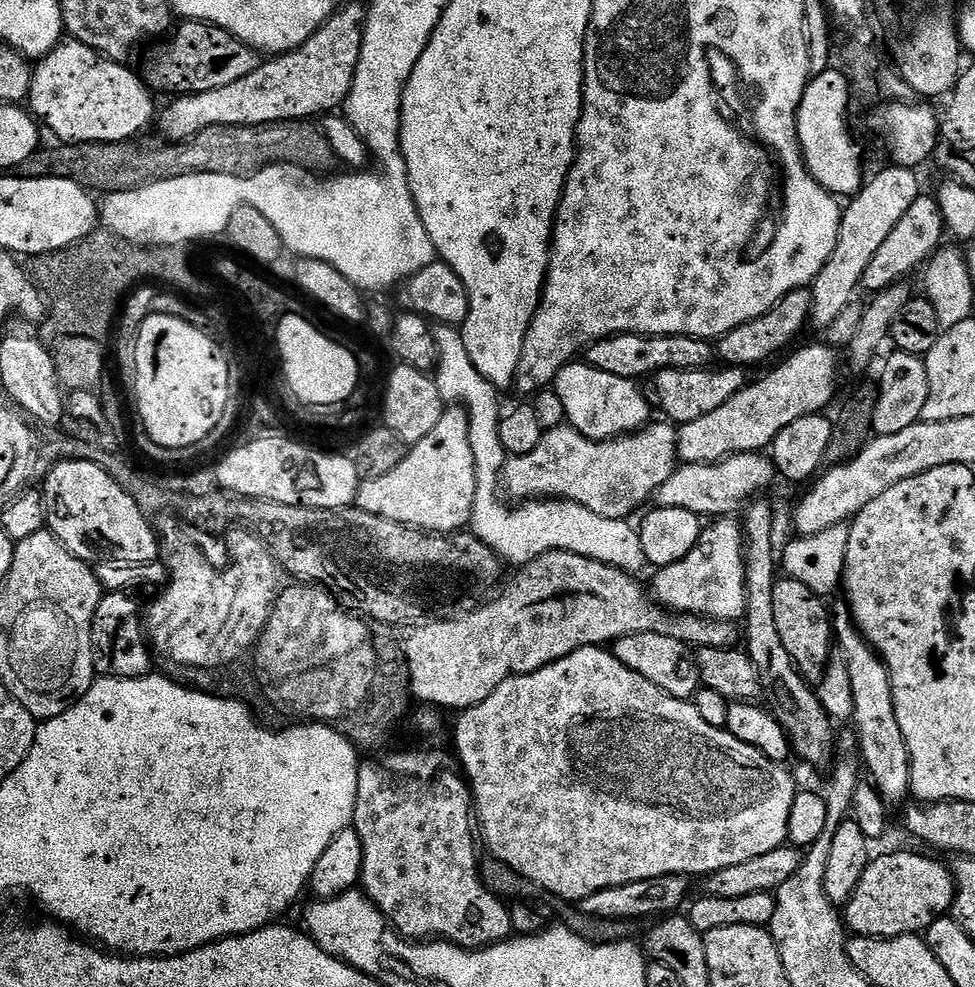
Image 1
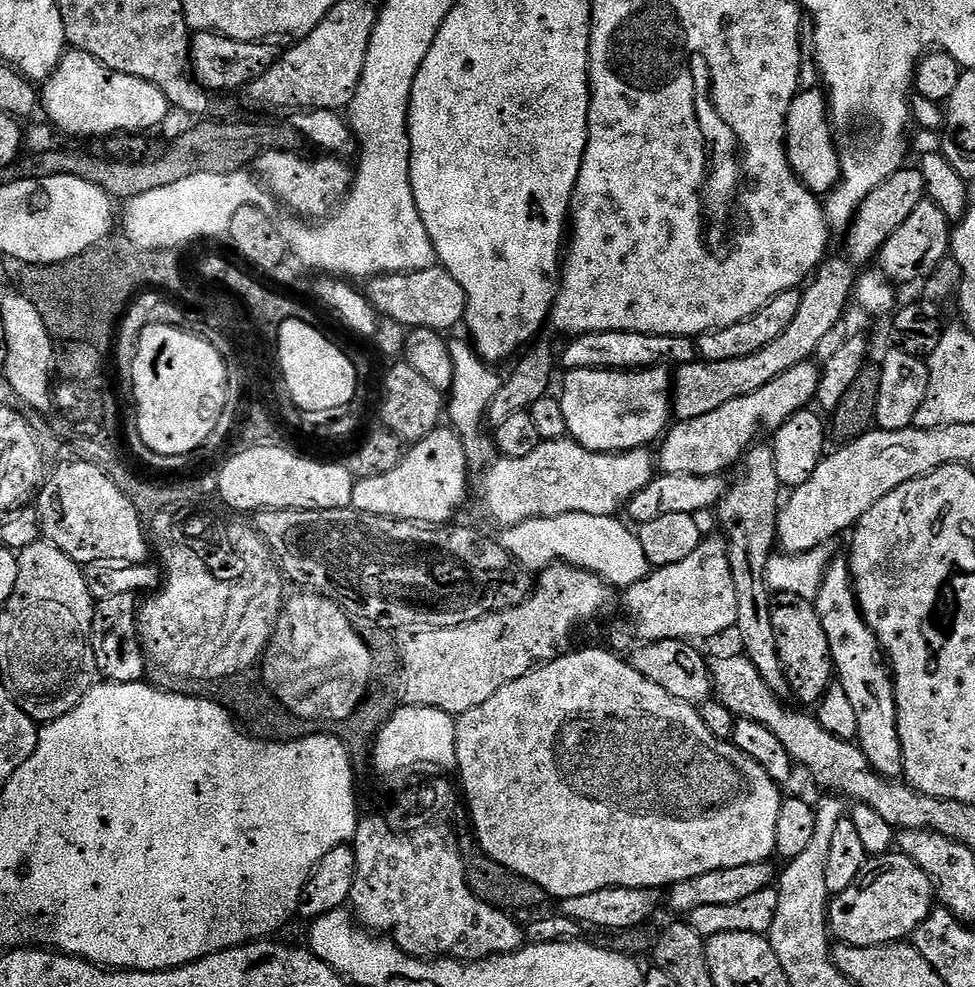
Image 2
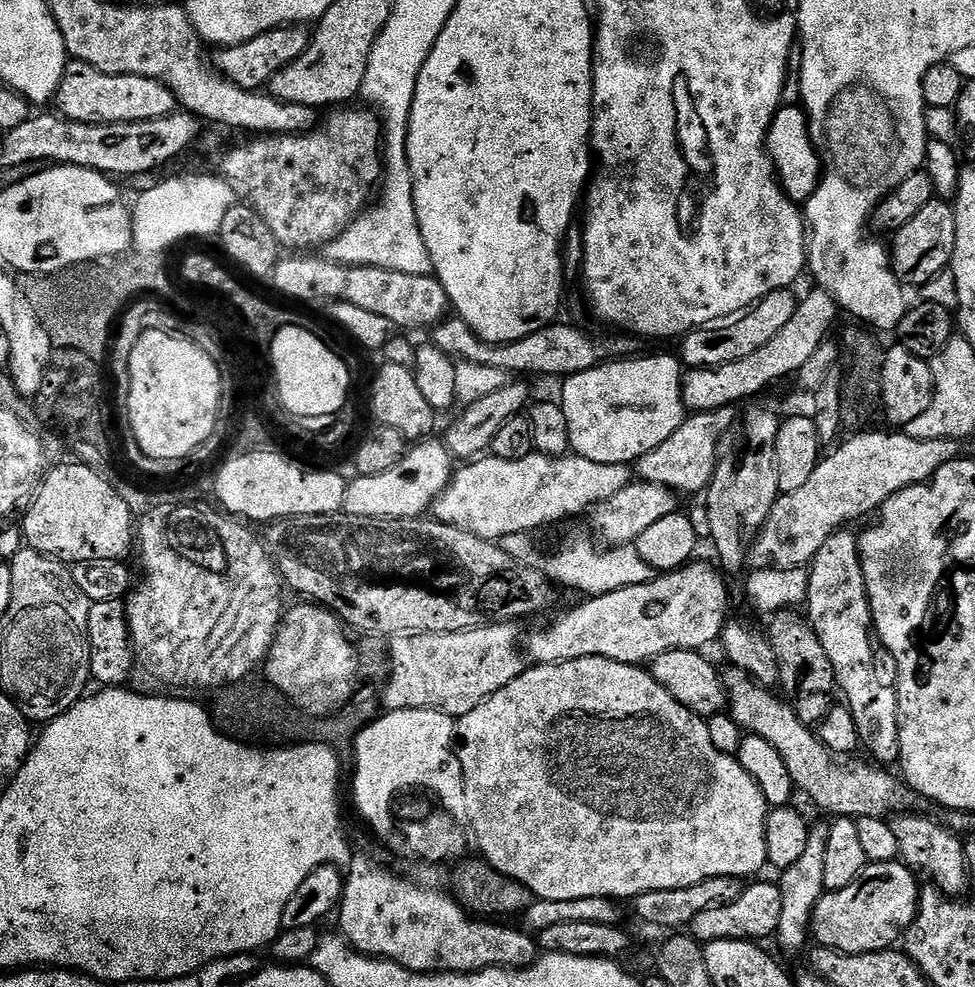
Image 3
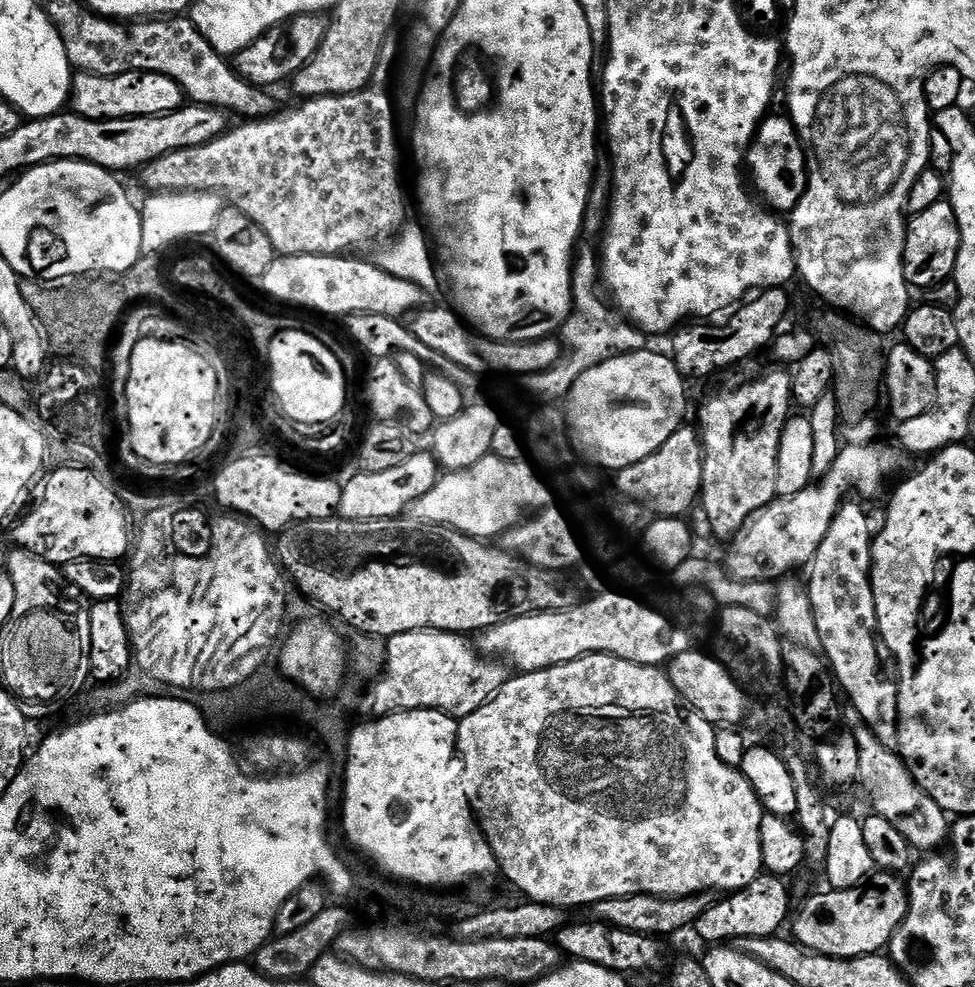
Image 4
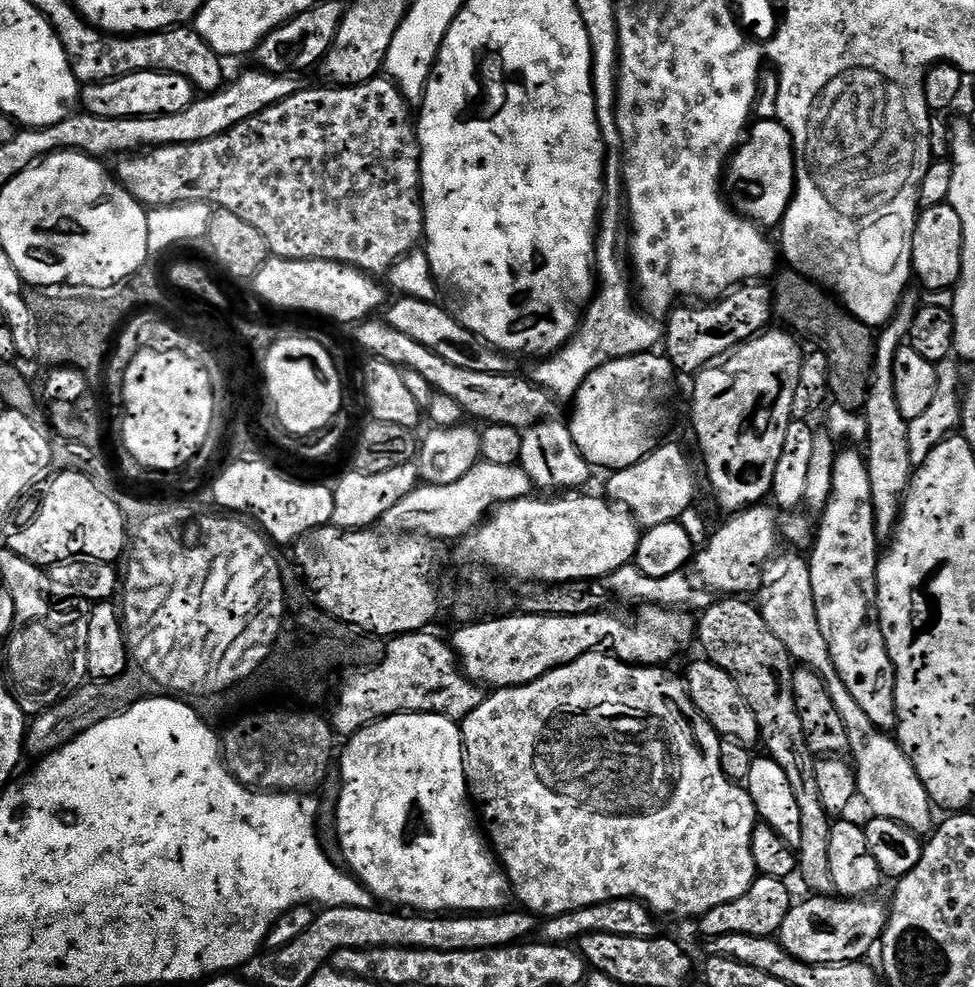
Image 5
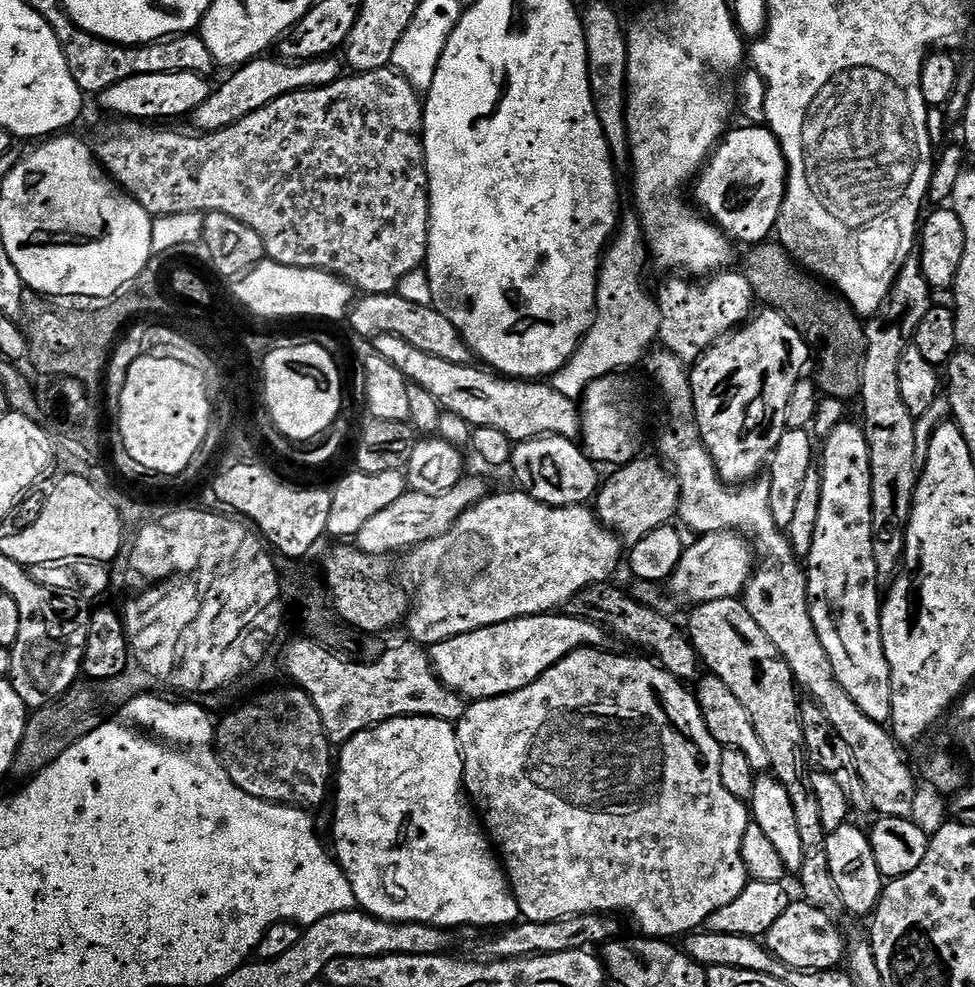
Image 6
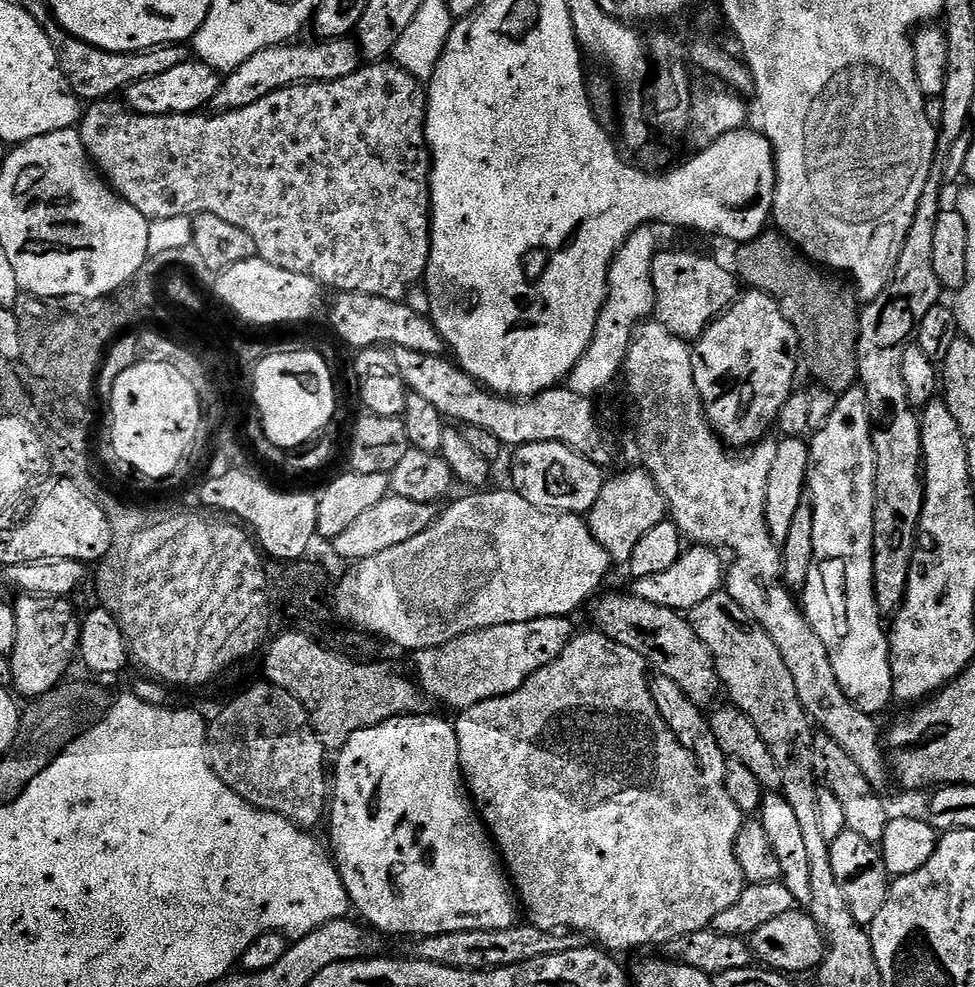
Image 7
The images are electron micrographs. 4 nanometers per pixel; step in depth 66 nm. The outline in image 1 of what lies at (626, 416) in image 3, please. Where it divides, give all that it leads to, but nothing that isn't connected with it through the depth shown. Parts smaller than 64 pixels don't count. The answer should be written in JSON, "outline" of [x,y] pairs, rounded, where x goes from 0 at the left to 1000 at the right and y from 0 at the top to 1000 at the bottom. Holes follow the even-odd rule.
{"outline":[[[588,367],[578,370],[570,380],[568,396],[576,403],[579,427],[593,436],[593,440],[606,446],[628,446],[631,442],[655,438],[670,425],[670,410],[656,391],[653,386],[622,379],[622,375],[609,375],[598,367]]]}

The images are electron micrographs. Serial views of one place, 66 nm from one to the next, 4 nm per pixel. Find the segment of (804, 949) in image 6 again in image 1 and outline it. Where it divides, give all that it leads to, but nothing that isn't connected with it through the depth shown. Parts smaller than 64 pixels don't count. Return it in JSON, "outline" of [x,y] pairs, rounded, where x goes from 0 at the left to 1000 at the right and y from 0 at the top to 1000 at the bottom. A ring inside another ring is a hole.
{"outline":[[[911,863],[899,871],[891,870],[876,906],[865,917],[864,931],[880,948],[917,950],[948,946],[959,932],[967,932],[975,925],[979,902],[975,882],[963,879],[954,868],[939,863]]]}

